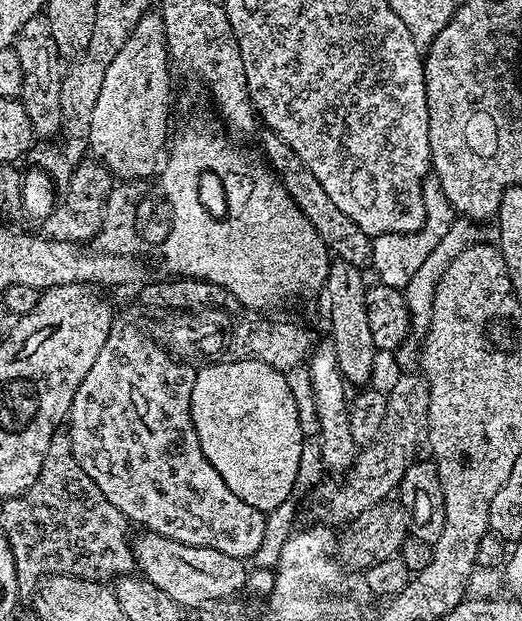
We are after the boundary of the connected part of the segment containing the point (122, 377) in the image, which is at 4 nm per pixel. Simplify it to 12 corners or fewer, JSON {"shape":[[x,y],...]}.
{"shape":[[111,327],[70,406],[80,469],[131,524],[250,561],[191,364]]}

